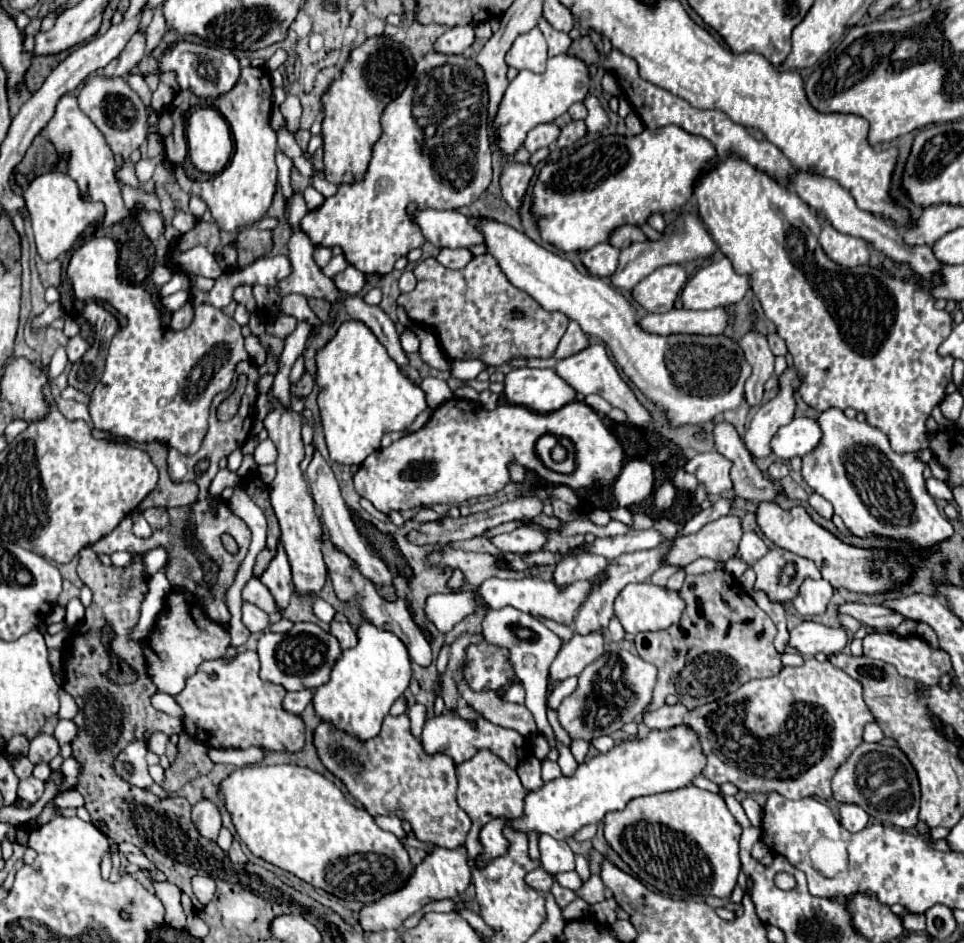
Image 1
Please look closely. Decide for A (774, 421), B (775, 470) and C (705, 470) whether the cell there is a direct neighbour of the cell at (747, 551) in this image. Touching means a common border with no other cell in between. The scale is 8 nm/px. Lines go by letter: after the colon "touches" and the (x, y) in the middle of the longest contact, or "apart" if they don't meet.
A: apart
B: apart
C: apart

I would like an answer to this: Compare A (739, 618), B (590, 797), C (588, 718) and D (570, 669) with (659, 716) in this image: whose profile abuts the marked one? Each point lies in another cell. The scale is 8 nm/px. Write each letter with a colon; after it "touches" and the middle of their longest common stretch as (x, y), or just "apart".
A: touches (656, 708)
B: touches (667, 728)
C: touches (642, 713)
D: apart

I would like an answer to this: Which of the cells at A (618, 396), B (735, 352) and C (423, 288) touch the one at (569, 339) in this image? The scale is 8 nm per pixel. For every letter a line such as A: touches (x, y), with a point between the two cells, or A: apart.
A: touches (574, 353)
B: touches (580, 326)
C: touches (561, 338)

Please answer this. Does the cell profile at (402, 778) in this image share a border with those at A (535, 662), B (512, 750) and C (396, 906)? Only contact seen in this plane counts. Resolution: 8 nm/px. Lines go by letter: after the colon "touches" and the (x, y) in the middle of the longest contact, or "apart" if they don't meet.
A: apart
B: touches (436, 752)
C: touches (449, 848)

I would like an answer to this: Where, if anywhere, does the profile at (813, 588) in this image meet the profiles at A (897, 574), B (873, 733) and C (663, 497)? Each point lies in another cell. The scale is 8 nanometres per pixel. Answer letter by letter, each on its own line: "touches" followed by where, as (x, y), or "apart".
A: touches (829, 583)
B: apart
C: apart

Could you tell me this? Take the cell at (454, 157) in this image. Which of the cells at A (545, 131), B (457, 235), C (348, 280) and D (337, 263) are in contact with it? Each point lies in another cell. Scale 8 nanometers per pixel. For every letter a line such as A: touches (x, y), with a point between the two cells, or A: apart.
A: apart
B: touches (423, 210)
C: touches (357, 268)
D: touches (346, 258)

